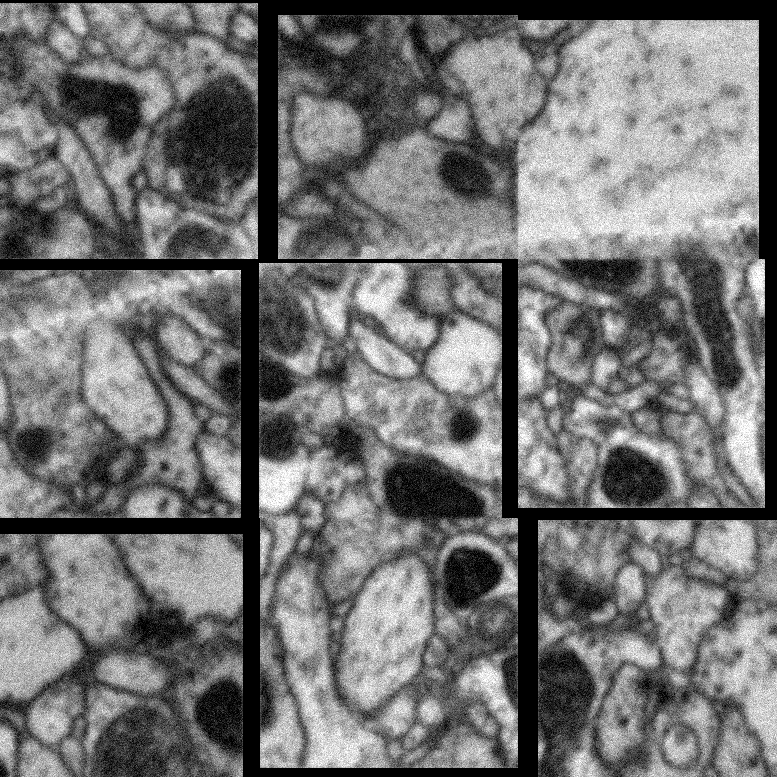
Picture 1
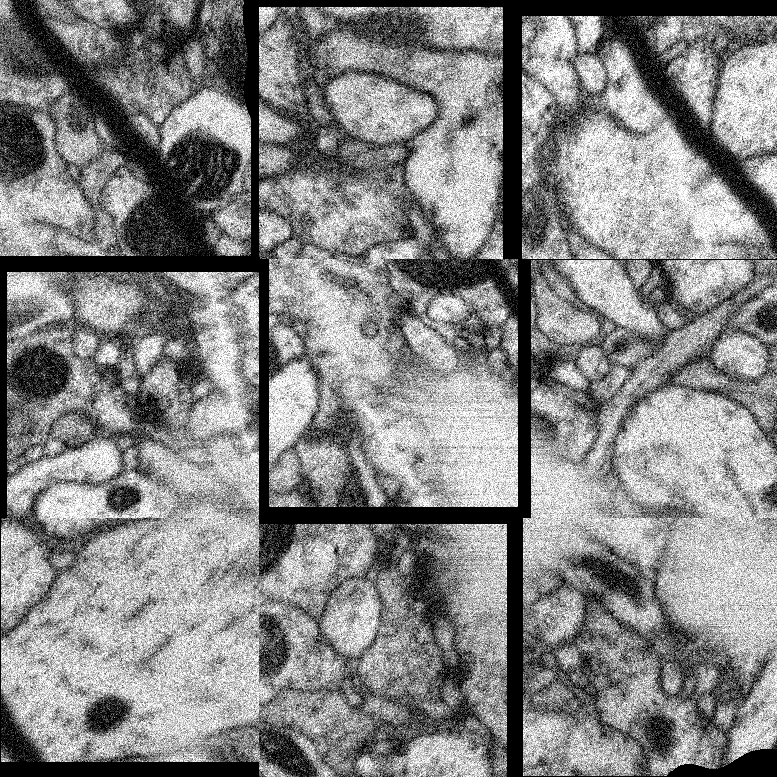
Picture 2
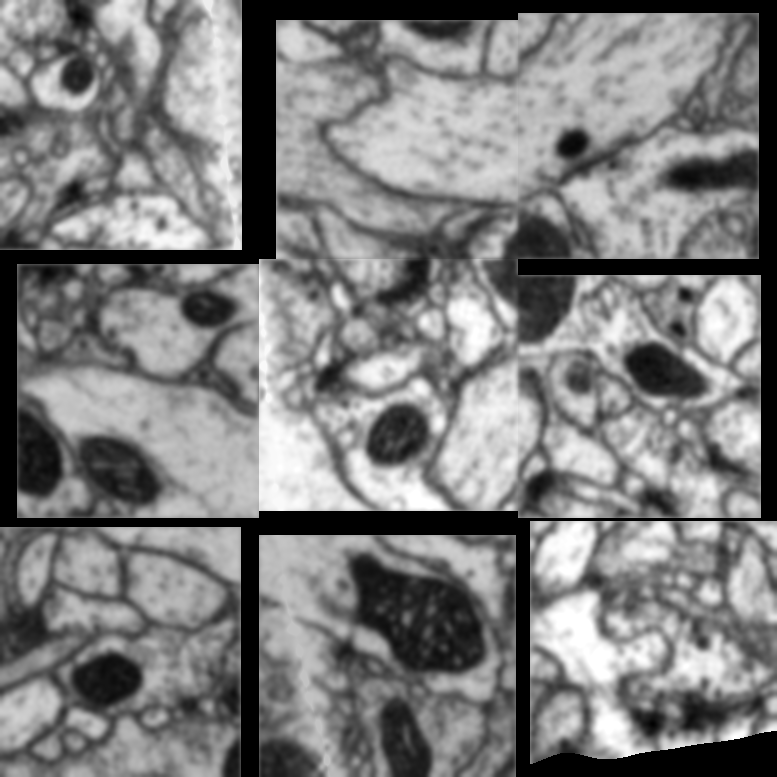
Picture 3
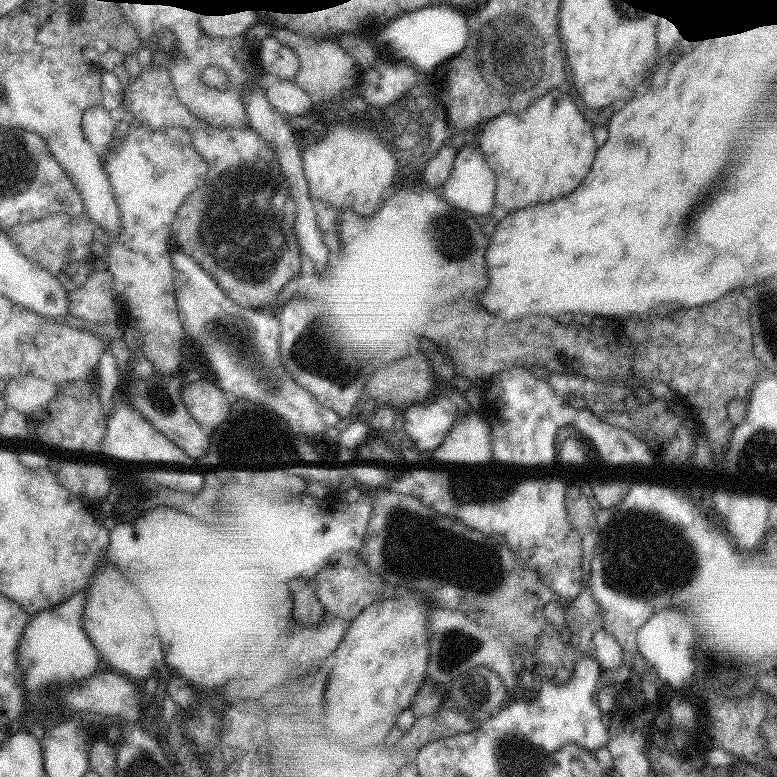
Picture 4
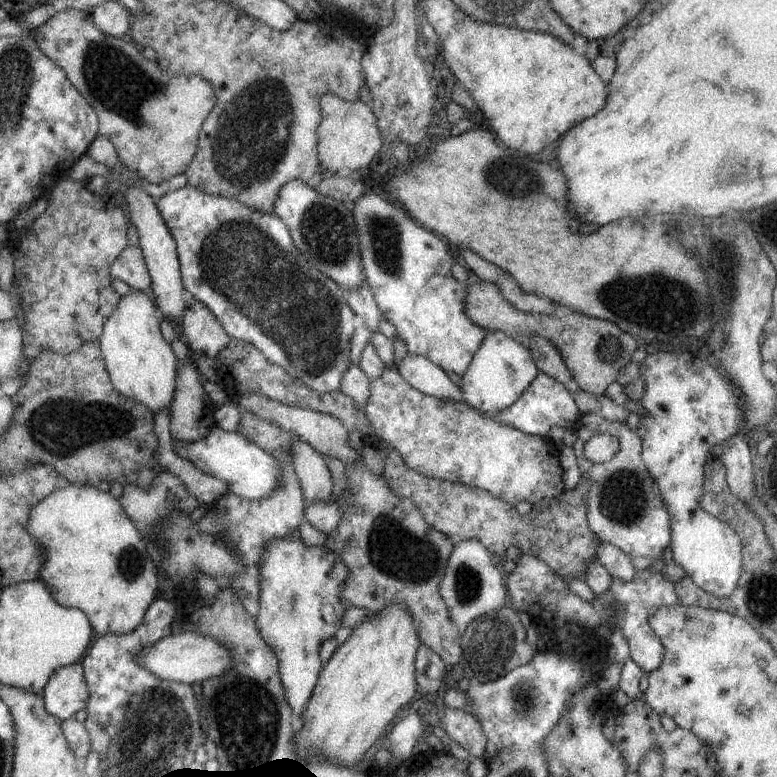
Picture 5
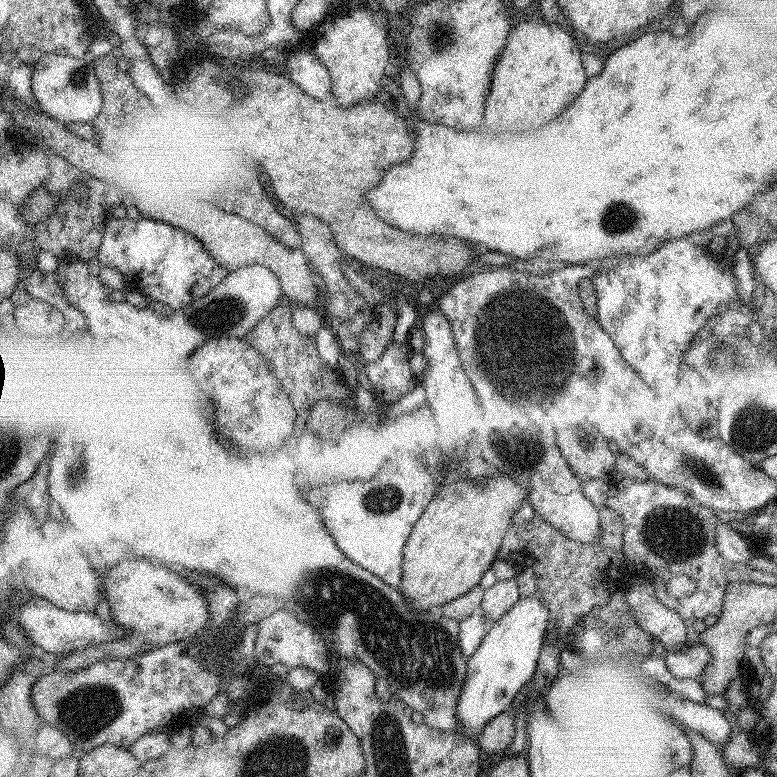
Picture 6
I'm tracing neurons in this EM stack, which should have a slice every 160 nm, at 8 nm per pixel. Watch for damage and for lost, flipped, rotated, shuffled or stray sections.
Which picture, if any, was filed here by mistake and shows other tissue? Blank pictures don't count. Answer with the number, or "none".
none

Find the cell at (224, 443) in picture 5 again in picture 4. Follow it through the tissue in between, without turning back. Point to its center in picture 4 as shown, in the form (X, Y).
(293, 539)

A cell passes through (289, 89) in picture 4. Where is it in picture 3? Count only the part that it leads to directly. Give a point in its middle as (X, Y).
(295, 40)

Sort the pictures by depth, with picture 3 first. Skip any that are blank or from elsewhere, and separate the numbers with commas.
3, 6, 2, 4, 1, 5

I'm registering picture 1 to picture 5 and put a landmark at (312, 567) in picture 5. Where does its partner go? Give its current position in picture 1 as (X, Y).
(314, 549)

